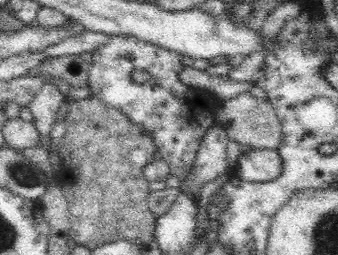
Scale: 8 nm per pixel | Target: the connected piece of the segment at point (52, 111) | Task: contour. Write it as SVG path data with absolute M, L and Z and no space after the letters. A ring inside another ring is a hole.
M51 81L44 82L44 86L36 92L28 104L33 116L33 125L40 133L40 142L49 138L50 132L55 126L58 108L66 97L58 90L58 87Z

